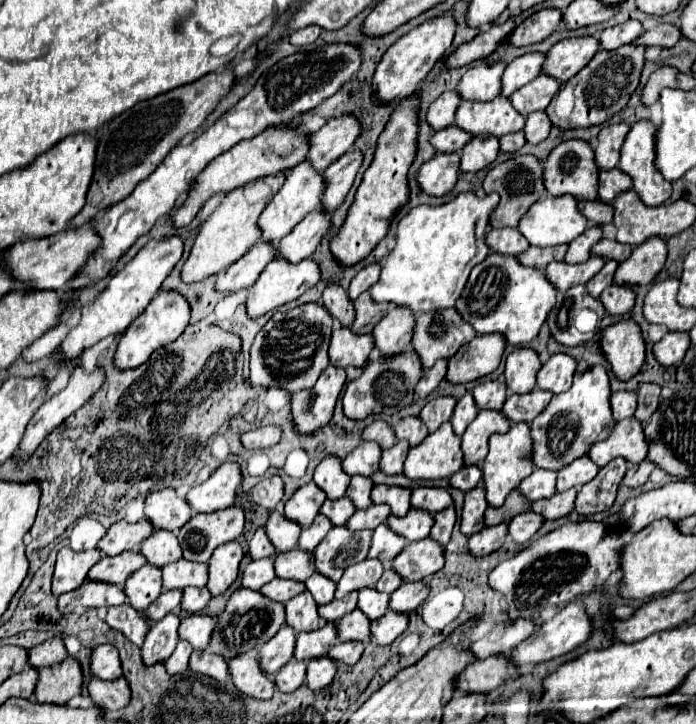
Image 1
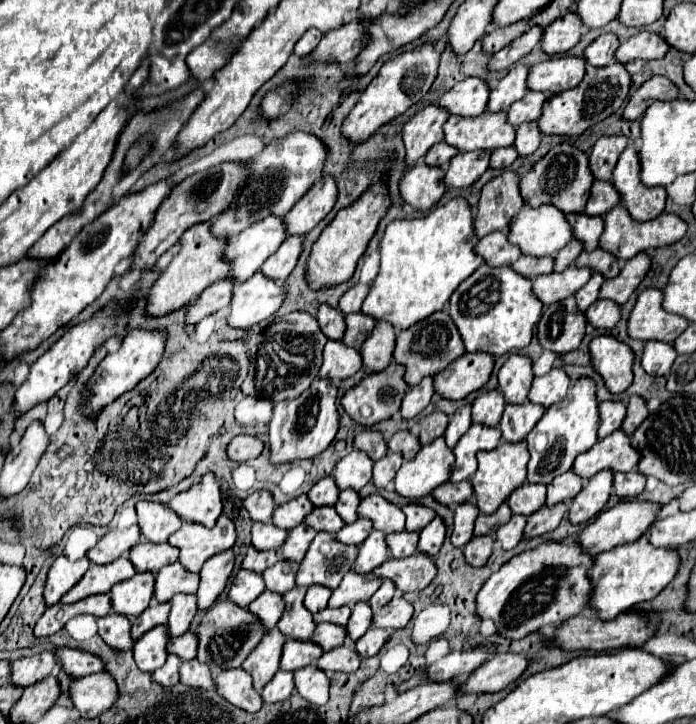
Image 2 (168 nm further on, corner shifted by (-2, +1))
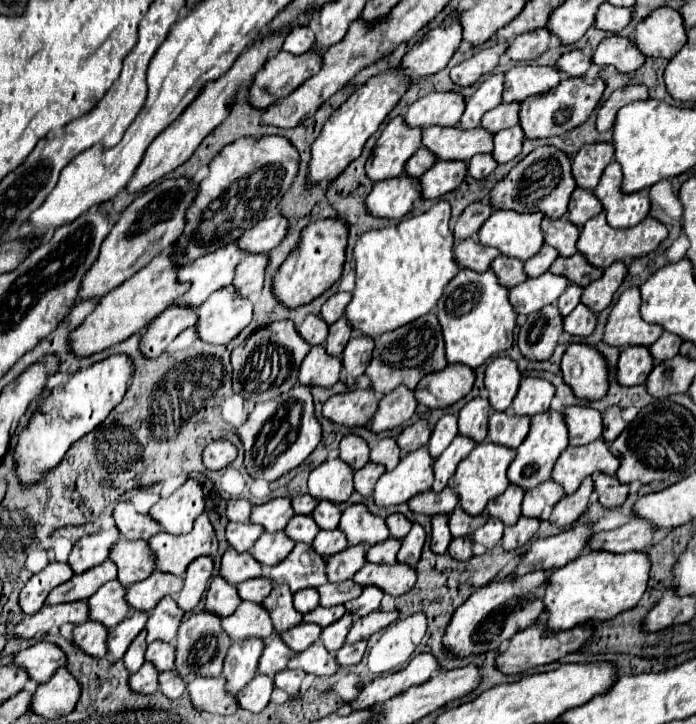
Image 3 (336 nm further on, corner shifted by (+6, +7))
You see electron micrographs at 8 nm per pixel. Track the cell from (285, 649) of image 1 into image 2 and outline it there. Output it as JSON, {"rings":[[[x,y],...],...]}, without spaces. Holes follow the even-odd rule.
{"rings":[[[274,628],[262,636],[262,642],[242,662],[242,670],[252,674],[254,690],[262,690],[264,684],[270,682],[270,678],[278,672],[284,642],[286,638],[280,634],[278,628]]]}

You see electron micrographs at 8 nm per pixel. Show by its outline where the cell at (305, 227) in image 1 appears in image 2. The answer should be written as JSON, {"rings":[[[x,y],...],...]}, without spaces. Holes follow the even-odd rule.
{"rings":[[[294,236],[294,238],[286,238],[282,242],[282,246],[262,264],[260,272],[274,280],[274,282],[284,282],[286,276],[292,272],[292,268],[296,266],[296,260],[300,256],[302,250],[302,238]]]}

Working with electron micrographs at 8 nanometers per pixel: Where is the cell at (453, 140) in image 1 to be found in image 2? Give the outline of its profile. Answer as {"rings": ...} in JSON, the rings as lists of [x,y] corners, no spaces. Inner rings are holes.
{"rings":[[[438,142],[430,148],[430,152],[426,154],[426,164],[428,166],[438,166],[438,168],[444,168],[452,156],[456,156],[458,150],[454,150],[454,146],[446,146],[446,142]]]}

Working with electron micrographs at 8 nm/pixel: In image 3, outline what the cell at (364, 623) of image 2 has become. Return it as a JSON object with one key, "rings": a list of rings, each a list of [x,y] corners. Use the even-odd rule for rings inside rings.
{"rings":[[[346,612],[338,622],[326,626],[326,628],[322,630],[322,636],[320,636],[320,638],[322,638],[324,646],[326,646],[330,652],[336,652],[336,650],[346,642],[346,636],[348,636],[350,628],[352,628],[352,614]]]}

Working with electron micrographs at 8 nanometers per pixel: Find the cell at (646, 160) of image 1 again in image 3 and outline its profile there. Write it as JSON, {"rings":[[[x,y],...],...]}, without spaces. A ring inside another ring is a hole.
{"rings":[[[616,160],[606,166],[600,184],[594,188],[594,194],[606,210],[608,224],[614,228],[636,226],[650,212],[650,188],[644,188],[642,192],[634,194],[624,194],[622,168]]]}

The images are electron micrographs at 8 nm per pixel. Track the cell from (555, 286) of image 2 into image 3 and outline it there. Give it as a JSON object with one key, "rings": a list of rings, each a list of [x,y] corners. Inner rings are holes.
{"rings":[[[544,272],[536,278],[528,278],[526,282],[514,286],[510,290],[510,302],[514,302],[518,314],[530,314],[546,304],[556,302],[566,288],[568,288],[566,276]]]}

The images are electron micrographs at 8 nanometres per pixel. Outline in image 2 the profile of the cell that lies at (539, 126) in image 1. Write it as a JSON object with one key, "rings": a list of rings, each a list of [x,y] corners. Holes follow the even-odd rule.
{"rings":[[[528,122],[528,124],[518,126],[514,148],[518,150],[518,156],[530,156],[540,146],[540,140],[542,140],[542,132],[538,130],[538,124]]]}

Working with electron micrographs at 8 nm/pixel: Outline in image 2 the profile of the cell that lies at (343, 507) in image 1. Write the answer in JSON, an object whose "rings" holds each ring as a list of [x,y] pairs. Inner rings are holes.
{"rings":[[[322,506],[322,508],[314,508],[308,516],[306,516],[306,526],[310,526],[316,532],[338,532],[344,522],[342,518],[336,514],[336,510],[332,506]]]}

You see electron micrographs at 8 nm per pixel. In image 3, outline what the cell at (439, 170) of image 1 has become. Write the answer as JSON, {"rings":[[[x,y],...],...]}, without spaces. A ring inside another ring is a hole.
{"rings":[[[404,172],[394,180],[376,182],[370,196],[366,198],[366,208],[374,216],[400,220],[404,214],[412,210],[414,200],[418,200],[420,196],[422,196],[420,180]]]}

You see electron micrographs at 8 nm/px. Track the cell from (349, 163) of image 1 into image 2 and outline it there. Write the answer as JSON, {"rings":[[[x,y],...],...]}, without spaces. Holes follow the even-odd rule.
{"rings":[[[322,178],[318,184],[314,184],[298,202],[296,206],[282,218],[286,226],[288,236],[304,236],[308,234],[334,206],[338,196],[334,180]]]}

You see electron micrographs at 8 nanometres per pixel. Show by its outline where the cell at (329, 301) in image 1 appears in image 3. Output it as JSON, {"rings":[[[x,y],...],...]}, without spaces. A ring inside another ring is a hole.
{"rings":[[[308,314],[304,318],[304,322],[298,326],[298,332],[308,344],[322,346],[326,342],[326,336],[328,336],[328,324],[318,314]]]}

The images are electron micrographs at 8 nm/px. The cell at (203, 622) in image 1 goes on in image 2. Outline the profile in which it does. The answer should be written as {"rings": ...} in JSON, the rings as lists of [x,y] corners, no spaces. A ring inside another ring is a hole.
{"rings":[[[186,632],[184,636],[172,638],[168,642],[168,654],[176,654],[180,660],[196,658],[196,648],[198,648],[198,638],[192,632]]]}

